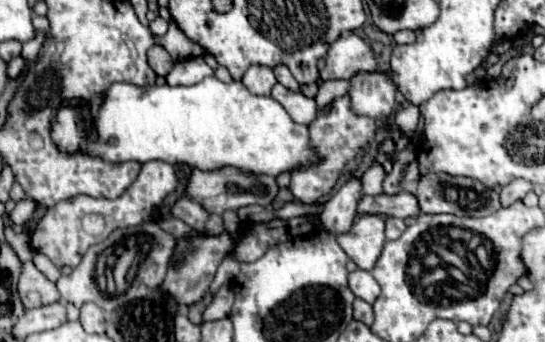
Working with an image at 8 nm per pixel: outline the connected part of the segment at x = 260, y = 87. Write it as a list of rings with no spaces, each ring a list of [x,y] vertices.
[[[252,65],[244,77],[242,77],[242,83],[246,85],[246,89],[254,95],[270,95],[272,87],[276,85],[276,77],[272,73],[270,67],[264,67],[264,65]]]

